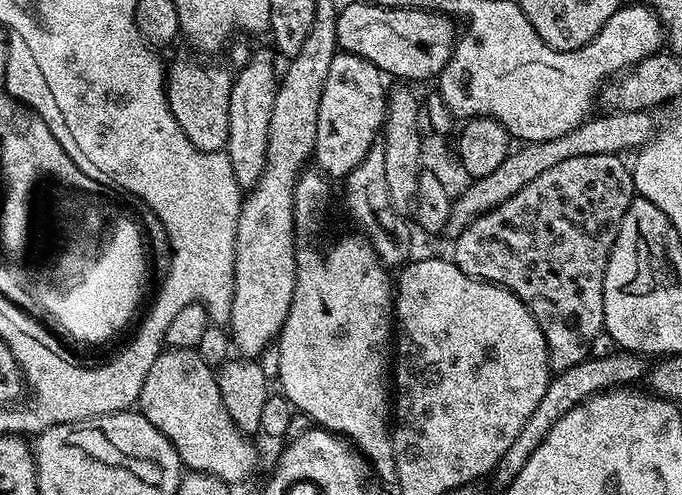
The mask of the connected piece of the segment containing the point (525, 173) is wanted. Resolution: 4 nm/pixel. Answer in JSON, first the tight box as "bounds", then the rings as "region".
{"bounds":[446,110,654,237],"region":[[[612,110],[604,115],[608,116],[593,115],[574,130],[562,134],[562,138],[550,138],[546,142],[537,144],[521,143],[519,147],[508,153],[506,162],[502,162],[498,170],[486,174],[486,178],[472,180],[469,188],[460,197],[458,195],[455,197],[452,212],[446,221],[446,232],[449,232],[449,237],[459,236],[461,230],[474,218],[494,210],[502,202],[506,202],[506,198],[514,198],[514,194],[518,194],[522,186],[530,186],[530,182],[534,182],[538,174],[550,170],[550,166],[558,166],[558,162],[566,162],[566,158],[578,158],[586,154],[614,156],[628,151],[631,153],[633,150],[645,147],[654,135],[654,127],[652,128],[651,122],[648,121],[647,111],[617,112]]]}

